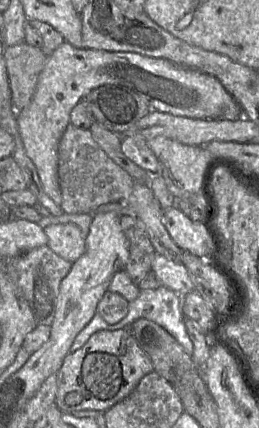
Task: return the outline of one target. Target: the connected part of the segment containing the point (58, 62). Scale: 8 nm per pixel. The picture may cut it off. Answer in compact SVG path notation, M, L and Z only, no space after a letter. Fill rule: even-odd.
M64 41L47 56L30 103L17 111L25 151L36 167L45 193L58 206L62 202L58 179L58 147L70 124L70 113L88 93L105 85L125 88L146 99L151 112L159 111L197 119L236 120L243 117L240 105L221 82L210 74L179 66L164 58L134 52L76 48Z

